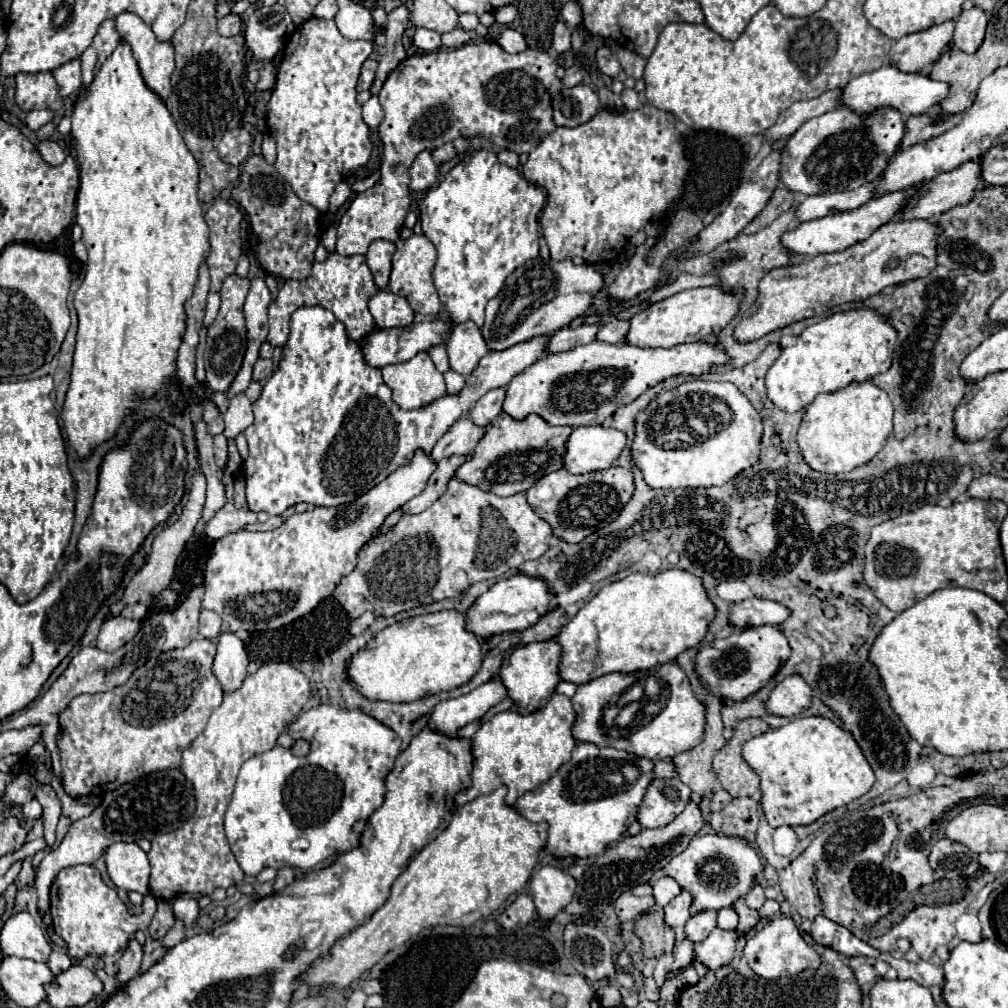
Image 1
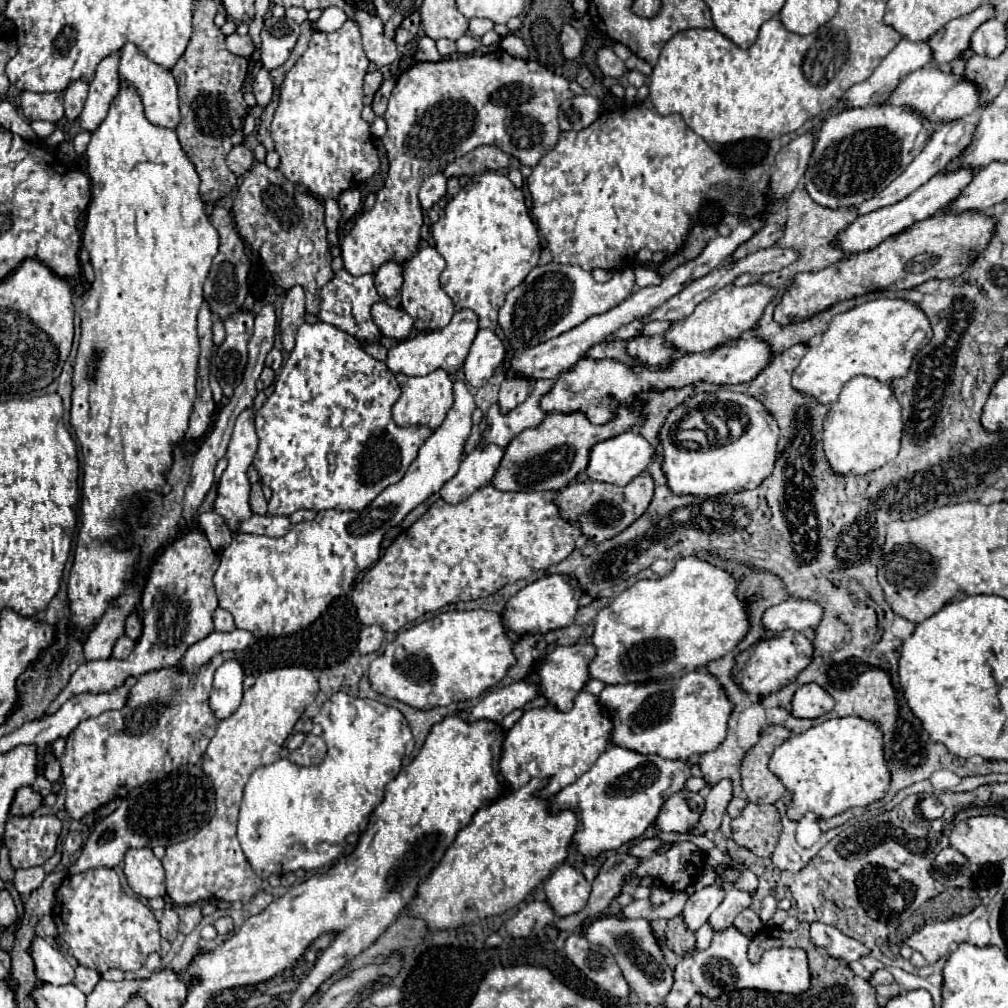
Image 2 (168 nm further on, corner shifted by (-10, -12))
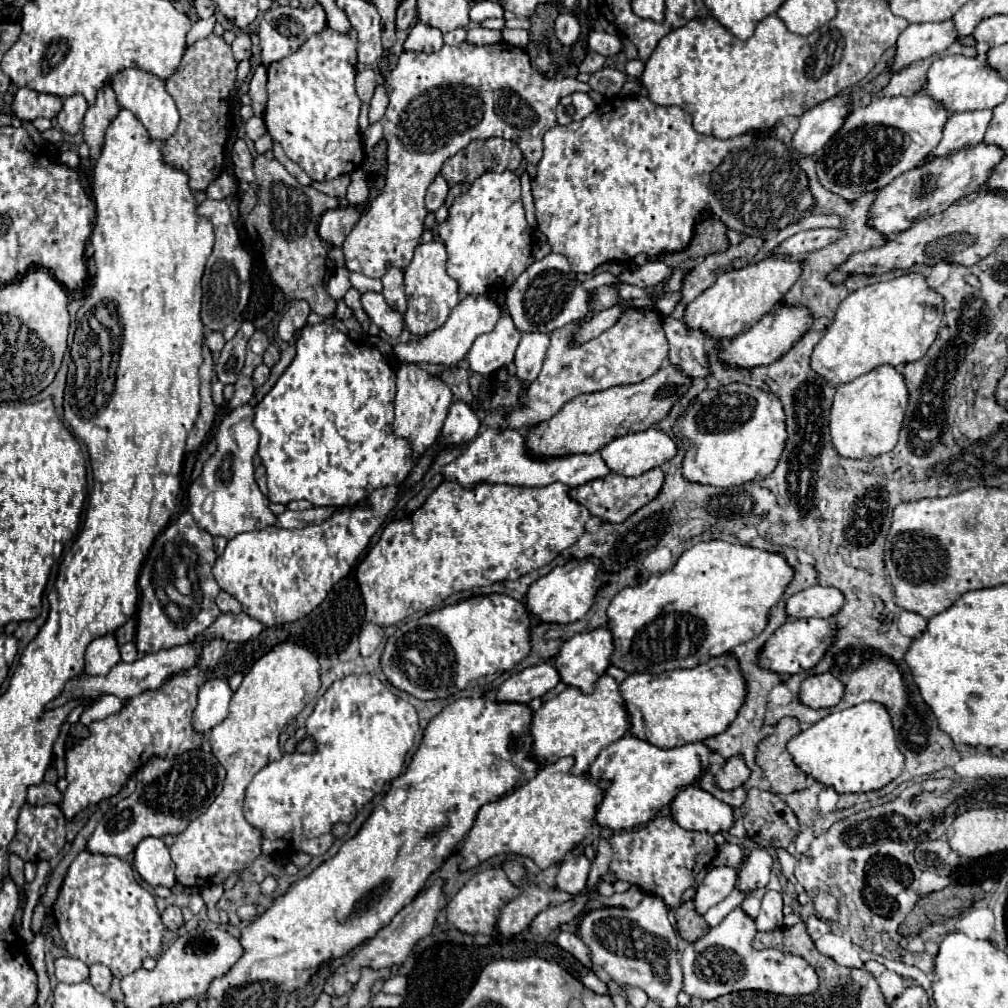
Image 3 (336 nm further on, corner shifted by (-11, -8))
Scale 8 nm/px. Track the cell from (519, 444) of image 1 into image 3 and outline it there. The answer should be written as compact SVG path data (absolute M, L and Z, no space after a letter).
M679 365L661 367L655 375L631 383L611 387L607 391L597 391L589 395L579 395L571 399L557 415L549 421L539 423L527 433L527 447L539 457L563 457L571 453L595 453L603 449L611 439L623 437L627 433L645 431L665 419L671 407L687 393L691 387L691 377L681 371Z

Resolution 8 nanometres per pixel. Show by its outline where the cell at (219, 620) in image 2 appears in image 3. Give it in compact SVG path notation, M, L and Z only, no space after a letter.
M221 591L219 595L217 595L217 607L223 611L223 613L239 613L241 611L241 603L233 597L233 595L229 595L227 591Z

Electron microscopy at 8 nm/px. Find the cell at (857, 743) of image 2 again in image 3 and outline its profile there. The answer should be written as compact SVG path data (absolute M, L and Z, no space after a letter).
M865 701L855 707L827 715L825 719L817 721L809 729L805 729L797 737L793 737L787 743L787 749L789 749L791 757L795 759L797 767L801 767L807 775L815 777L823 785L835 787L837 793L861 793L861 791L881 789L887 783L891 783L893 779L897 779L899 773L903 771L903 753L899 751L897 741L895 741L895 729L891 723L891 715L889 715L887 707L883 707L881 703L875 703L875 701Z

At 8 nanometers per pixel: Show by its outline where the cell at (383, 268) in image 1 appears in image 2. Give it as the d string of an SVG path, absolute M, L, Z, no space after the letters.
M386 261L376 273L376 289L384 303L390 307L400 307L400 287L402 287L402 265L396 261Z

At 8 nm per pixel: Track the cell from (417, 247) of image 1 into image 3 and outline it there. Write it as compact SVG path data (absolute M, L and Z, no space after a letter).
M441 241L419 243L415 247L413 261L404 269L405 293L407 293L407 313L405 313L405 327L411 335L423 337L435 329L439 329L453 307L459 303L457 281L451 279L445 271L447 265L447 251Z

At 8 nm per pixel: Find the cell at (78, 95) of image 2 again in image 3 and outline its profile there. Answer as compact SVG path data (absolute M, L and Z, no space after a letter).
M83 95L67 97L67 99L63 101L63 109L61 109L59 115L57 115L57 127L59 127L63 133L75 135L75 133L81 129L85 111L87 111L87 101L85 101Z

